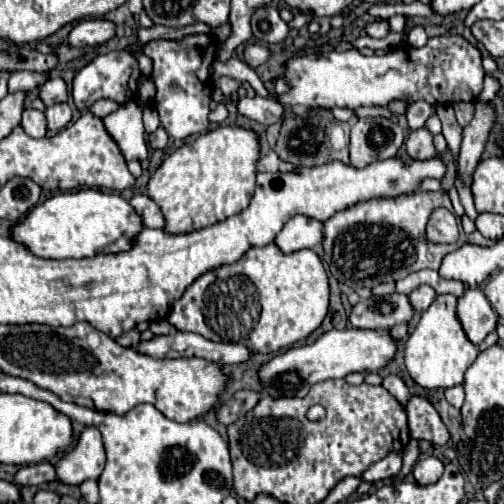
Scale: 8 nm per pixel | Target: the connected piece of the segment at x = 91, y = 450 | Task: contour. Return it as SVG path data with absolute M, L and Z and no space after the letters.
M86 427L72 451L58 463L56 473L62 483L80 485L86 479L98 479L104 469L104 445L96 427Z

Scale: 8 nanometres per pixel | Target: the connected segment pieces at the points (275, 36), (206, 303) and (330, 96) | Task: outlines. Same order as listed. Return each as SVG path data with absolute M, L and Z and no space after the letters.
M266 5L252 15L252 33L264 43L282 43L288 37L288 25L282 21L276 7Z
M276 243L266 247L250 247L244 257L230 265L220 265L200 275L184 295L174 303L168 321L178 331L192 331L210 341L222 343L244 343L252 353L274 353L290 347L296 341L306 339L314 329L320 327L328 311L328 277L320 257L312 249L300 249L294 253L282 253Z
M440 35L430 37L428 43L420 49L402 45L394 51L388 51L386 55L362 55L356 49L350 51L330 51L330 53L310 53L310 57L296 57L286 63L286 81L290 85L290 91L286 95L280 95L280 103L284 107L290 107L294 103L304 107L346 107L356 109L360 105L364 107L376 107L376 105L388 105L390 101L406 101L408 105L414 101L428 101L430 105L454 105L458 101L476 101L482 91L482 81L486 77L486 71L482 67L482 53L468 43L462 35Z

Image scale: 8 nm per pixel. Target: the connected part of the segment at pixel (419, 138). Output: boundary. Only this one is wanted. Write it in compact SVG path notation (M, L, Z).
M416 129L406 139L406 155L412 161L426 161L436 155L436 149L432 145L432 133L428 129Z

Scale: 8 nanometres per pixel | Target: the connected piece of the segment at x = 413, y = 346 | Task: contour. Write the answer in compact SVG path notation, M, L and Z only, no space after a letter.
M438 295L434 303L422 313L418 325L410 333L404 347L404 365L410 377L428 389L446 389L464 383L466 369L476 361L478 347L466 337L458 315L456 315L456 297Z

